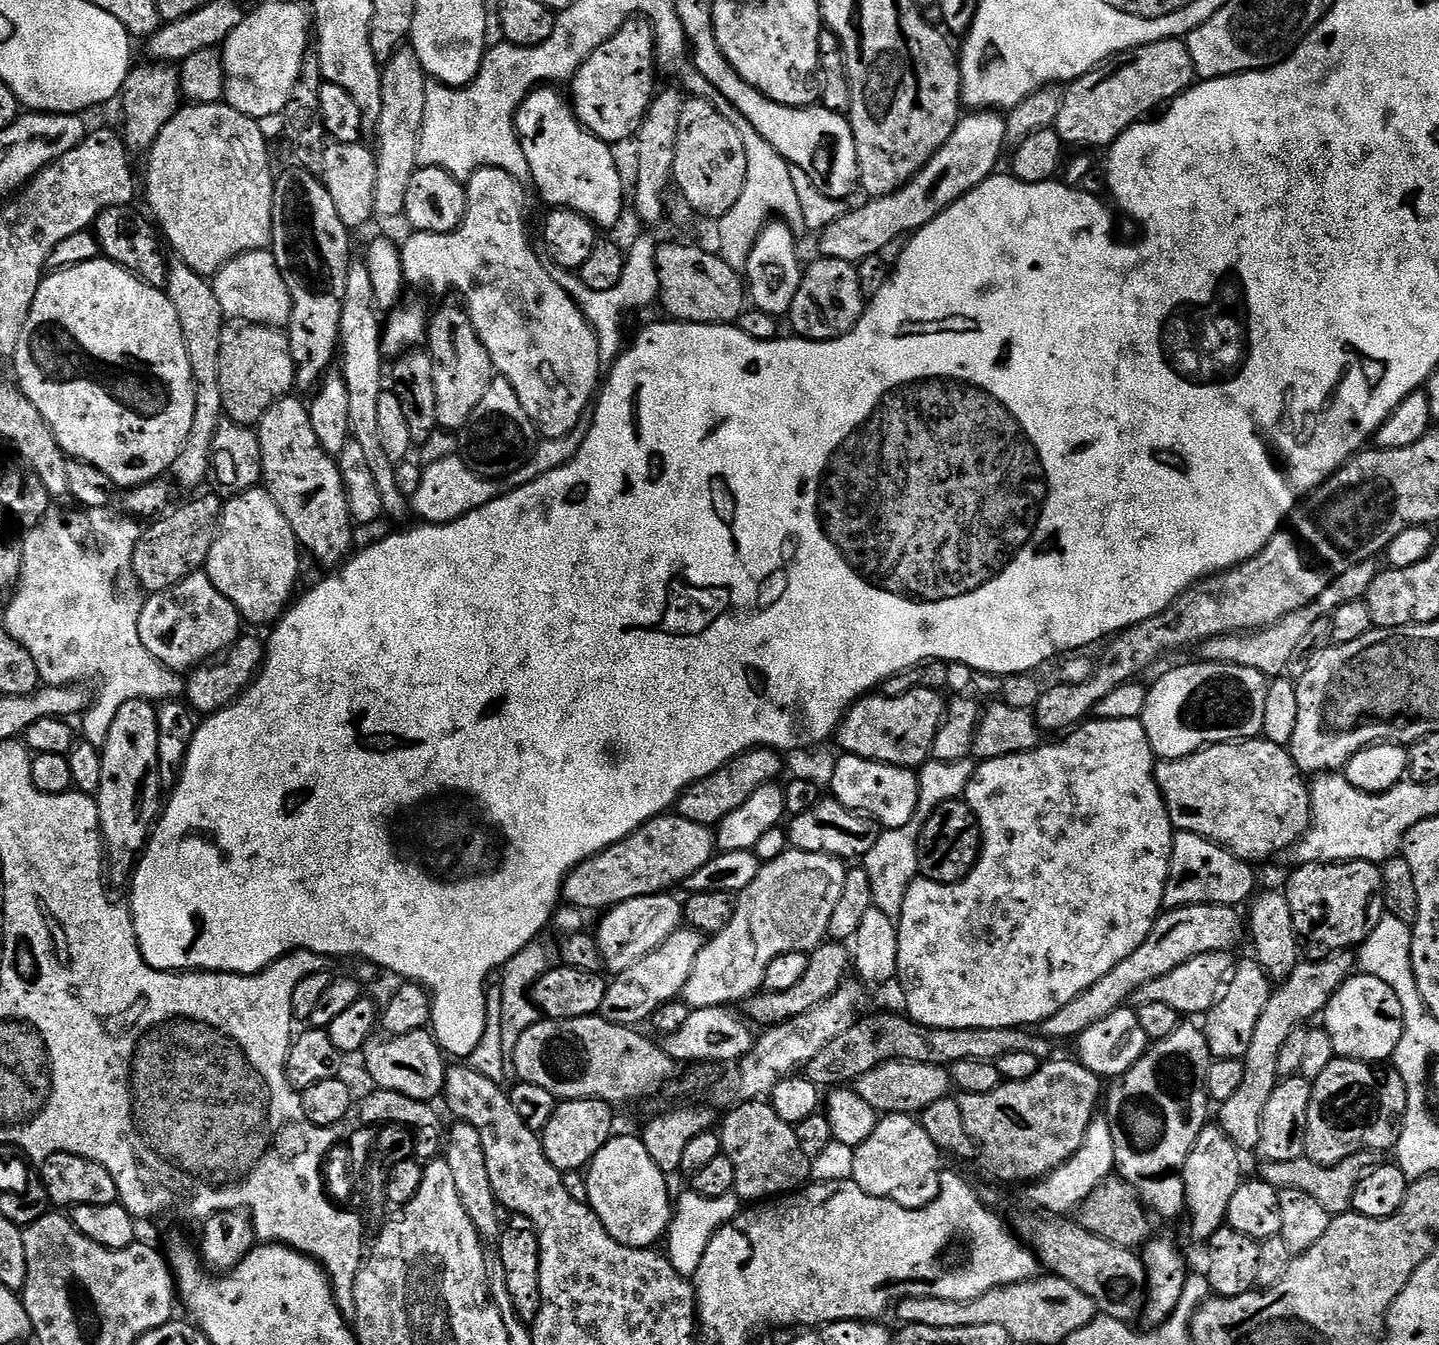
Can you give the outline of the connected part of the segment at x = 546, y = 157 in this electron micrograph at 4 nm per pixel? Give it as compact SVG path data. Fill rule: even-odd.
M540 86L535 90L528 93L524 97L520 107L516 110L516 119L514 121L516 125L516 137L520 140L522 146L522 154L526 154L526 162L528 163L528 176L530 180L536 183L536 192L545 200L546 203L552 204L553 209L556 210L567 210L570 212L576 212L579 216L584 216L587 220L592 221L593 224L599 226L601 229L612 228L620 220L620 215L624 212L624 184L626 188L625 177L621 176L620 169L618 167L618 156L614 151L613 145L608 144L605 140L599 140L593 132L588 131L579 120L576 119L571 107L555 92L555 87L552 86Z

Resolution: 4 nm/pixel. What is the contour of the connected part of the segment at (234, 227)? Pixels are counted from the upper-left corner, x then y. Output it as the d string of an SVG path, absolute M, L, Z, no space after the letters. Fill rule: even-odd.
M226 102L184 106L181 107L174 118L170 118L170 122L166 122L166 126L146 152L148 169L144 172L144 180L142 176L142 192L143 195L144 192L148 195L148 208L156 215L157 221L155 220L155 223L162 233L167 247L169 249L172 247L180 255L178 257L179 263L186 265L190 270L194 270L198 275L205 278L215 276L220 268L235 256L240 256L243 252L259 252L267 249L272 243L272 199L274 198L276 181L274 171L272 172L272 160L268 157L268 140L264 137L259 122L252 119L256 118L253 118L247 112L234 110Z

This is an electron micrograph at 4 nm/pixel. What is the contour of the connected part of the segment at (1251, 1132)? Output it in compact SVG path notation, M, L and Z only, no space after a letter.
M1355 951L1335 952L1324 960L1305 959L1297 963L1295 970L1278 986L1273 987L1266 1006L1262 1006L1262 1015L1258 1017L1258 1026L1254 1026L1254 1036L1250 1038L1250 1048L1242 1057L1244 1073L1235 1093L1226 1102L1219 1105L1221 1128L1229 1140L1241 1153L1256 1152L1258 1138L1262 1134L1262 1110L1266 1110L1266 1102L1270 1102L1270 1094L1274 1094L1278 1081L1278 1056L1283 1044L1294 1036L1295 1028L1323 1013L1330 998L1353 975L1358 968L1358 956Z

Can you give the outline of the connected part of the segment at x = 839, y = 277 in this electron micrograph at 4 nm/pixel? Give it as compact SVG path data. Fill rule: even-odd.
M816 258L805 272L803 269L786 313L786 319L792 323L796 331L793 333L799 339L837 340L855 328L866 307L866 295L860 289L860 276L856 268L857 265L850 260Z

